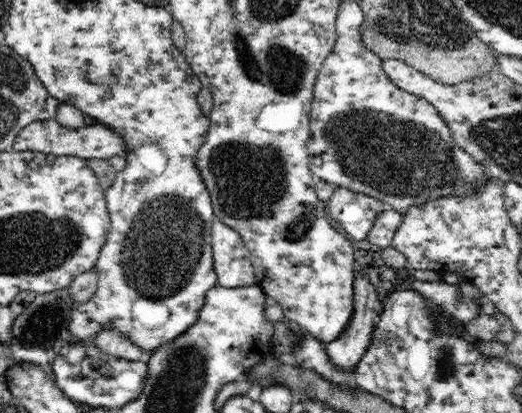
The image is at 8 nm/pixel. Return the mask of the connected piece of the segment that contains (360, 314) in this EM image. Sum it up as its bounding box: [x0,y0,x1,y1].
[326,268,382,374]

